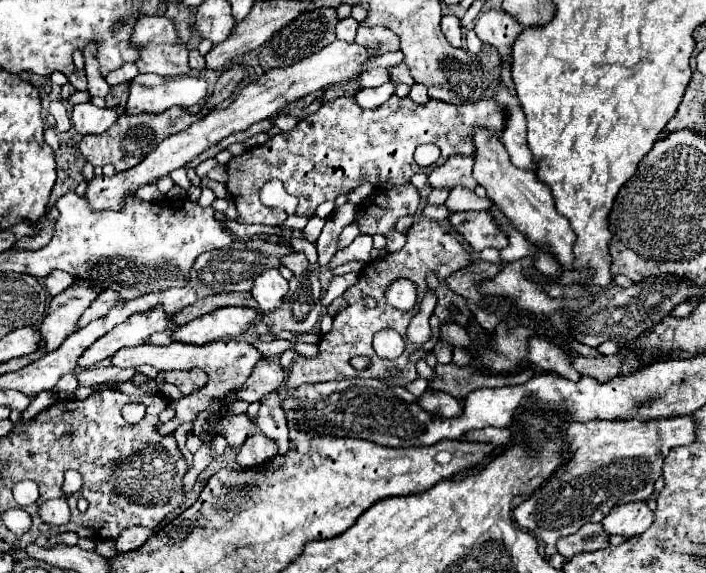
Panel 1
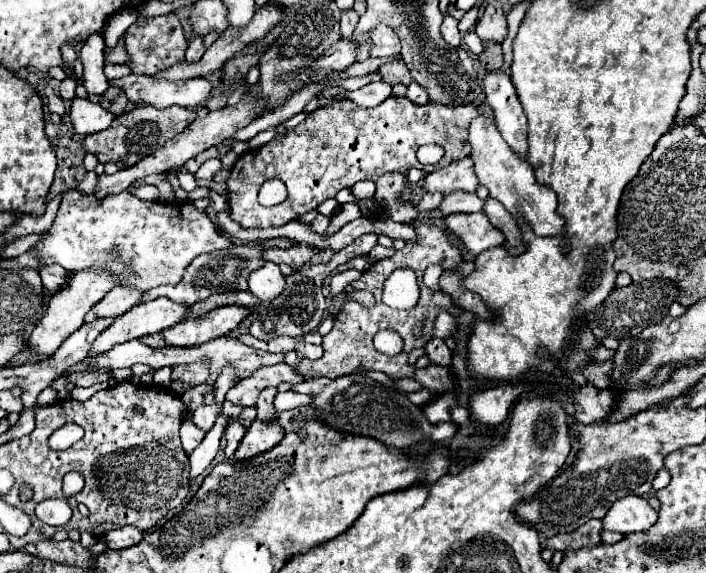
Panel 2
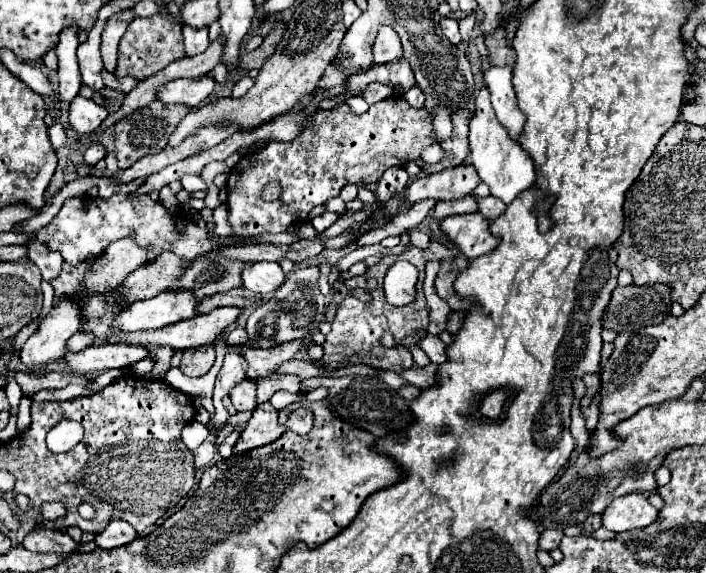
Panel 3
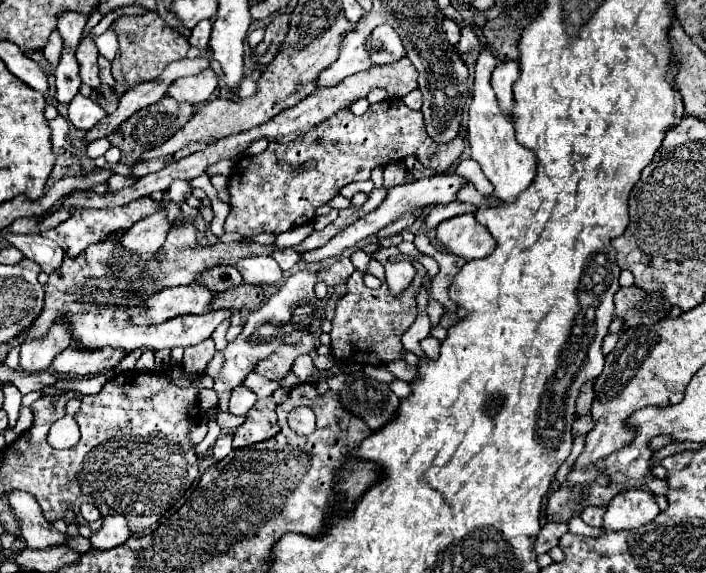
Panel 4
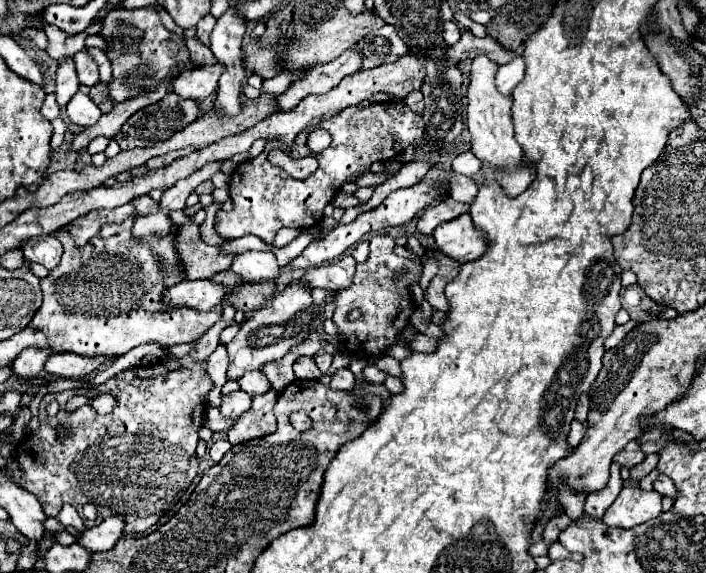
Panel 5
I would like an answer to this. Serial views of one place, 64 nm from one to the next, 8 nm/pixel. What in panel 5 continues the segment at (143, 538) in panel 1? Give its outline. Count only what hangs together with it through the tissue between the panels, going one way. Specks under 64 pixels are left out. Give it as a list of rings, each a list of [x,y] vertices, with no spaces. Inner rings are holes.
[[[108,516],[102,520],[100,526],[88,528],[82,538],[80,546],[84,546],[88,552],[102,552],[114,548],[114,544],[122,538],[124,530],[124,518],[120,516]]]

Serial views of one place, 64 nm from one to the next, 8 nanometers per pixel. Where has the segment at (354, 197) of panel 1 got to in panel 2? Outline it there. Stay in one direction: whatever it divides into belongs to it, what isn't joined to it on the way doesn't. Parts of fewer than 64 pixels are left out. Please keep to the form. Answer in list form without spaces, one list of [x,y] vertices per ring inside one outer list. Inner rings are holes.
[[[360,181],[353,186],[352,190],[358,200],[363,200],[374,197],[376,186],[372,181]]]

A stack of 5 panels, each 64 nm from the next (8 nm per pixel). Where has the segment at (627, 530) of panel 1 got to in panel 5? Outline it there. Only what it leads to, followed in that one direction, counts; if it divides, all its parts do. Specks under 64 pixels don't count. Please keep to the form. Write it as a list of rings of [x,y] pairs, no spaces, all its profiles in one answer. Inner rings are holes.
[[[622,488],[618,498],[606,510],[602,522],[614,528],[634,528],[656,518],[662,512],[662,496],[654,490]]]

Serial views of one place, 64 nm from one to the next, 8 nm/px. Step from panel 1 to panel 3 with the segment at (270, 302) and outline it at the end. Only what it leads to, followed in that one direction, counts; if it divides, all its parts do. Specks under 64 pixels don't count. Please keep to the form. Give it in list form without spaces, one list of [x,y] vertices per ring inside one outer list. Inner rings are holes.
[[[254,262],[248,264],[242,274],[244,286],[262,298],[270,298],[276,288],[284,282],[284,272],[276,262]]]

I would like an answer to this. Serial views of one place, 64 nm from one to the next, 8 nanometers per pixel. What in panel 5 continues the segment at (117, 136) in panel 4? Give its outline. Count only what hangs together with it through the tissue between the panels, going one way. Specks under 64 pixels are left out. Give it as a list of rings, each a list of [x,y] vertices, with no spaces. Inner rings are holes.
[[[168,92],[160,102],[150,104],[148,108],[142,108],[142,110],[136,112],[134,116],[130,116],[128,122],[124,124],[124,128],[120,130],[120,134],[114,136],[114,140],[120,144],[122,150],[146,148],[148,144],[168,140],[172,134],[180,132],[182,128],[186,128],[186,126],[188,126],[190,122],[194,122],[196,118],[198,118],[198,104],[196,104],[194,100],[180,100],[178,94]]]

